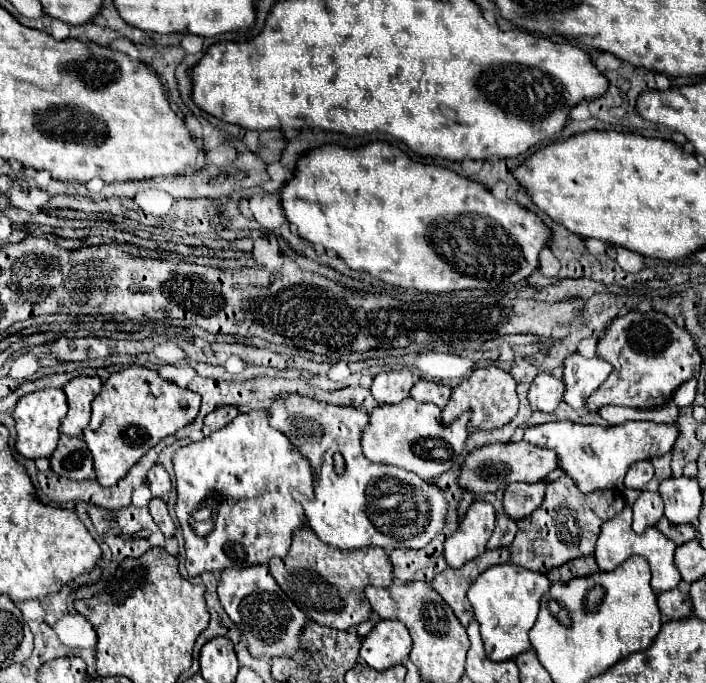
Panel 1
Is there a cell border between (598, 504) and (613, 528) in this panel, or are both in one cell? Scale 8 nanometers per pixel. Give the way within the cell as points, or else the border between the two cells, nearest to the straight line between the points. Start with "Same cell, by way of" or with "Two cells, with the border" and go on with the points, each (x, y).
Two cells, with the border (593, 556), (602, 523), (621, 513), (622, 509), (627, 505)

